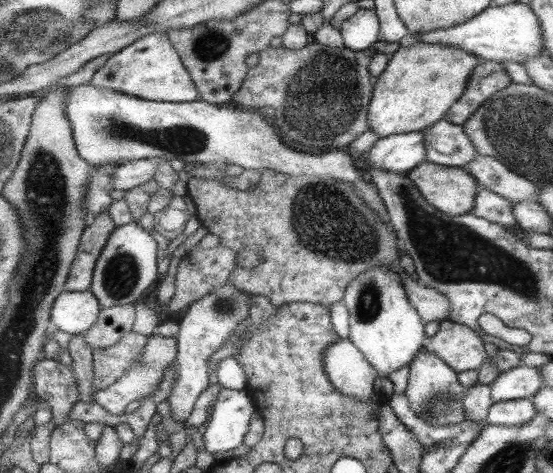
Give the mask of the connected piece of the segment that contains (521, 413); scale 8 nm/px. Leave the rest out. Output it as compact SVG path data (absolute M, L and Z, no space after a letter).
M518 399L495 403L489 411L487 424L522 427L537 417L537 408L533 399Z

